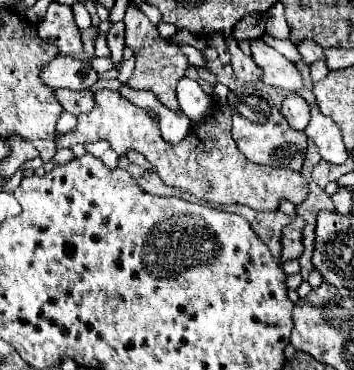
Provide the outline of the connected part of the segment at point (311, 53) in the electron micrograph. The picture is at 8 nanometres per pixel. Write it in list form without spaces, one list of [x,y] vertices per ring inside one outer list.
[[[301,41],[301,45],[297,45],[299,53],[303,55],[303,61],[307,65],[311,65],[313,61],[319,61],[319,59],[325,59],[325,53],[321,49],[321,45],[317,45],[315,41]]]

